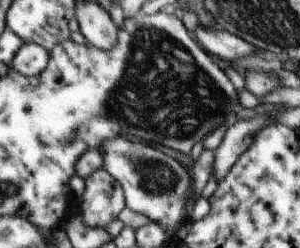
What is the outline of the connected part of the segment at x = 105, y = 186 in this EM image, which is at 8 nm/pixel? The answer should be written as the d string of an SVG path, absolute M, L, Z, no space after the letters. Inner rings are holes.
M103 167L85 180L85 191L82 195L81 205L78 206L90 227L104 229L111 221L115 221L119 217L119 213L125 209L125 206L127 207L124 187Z

